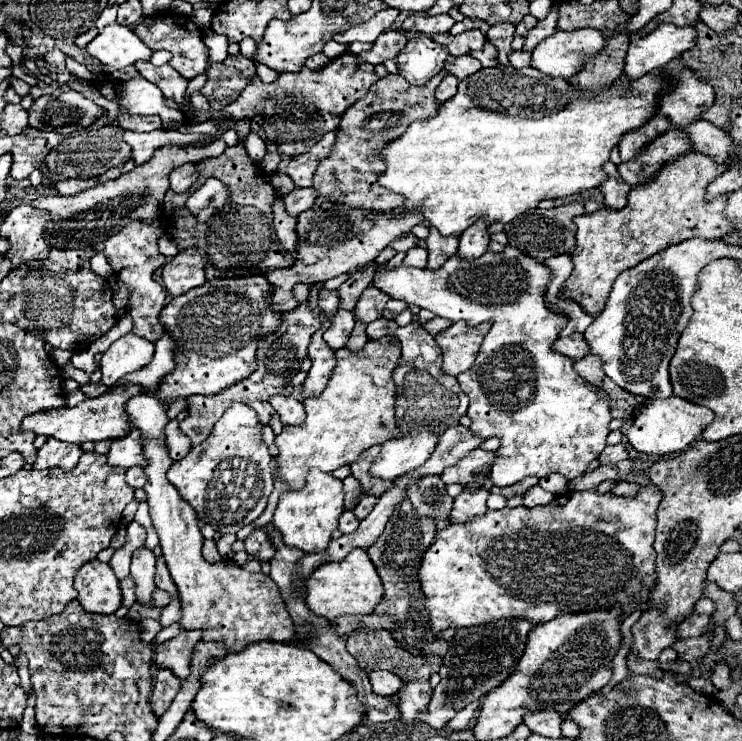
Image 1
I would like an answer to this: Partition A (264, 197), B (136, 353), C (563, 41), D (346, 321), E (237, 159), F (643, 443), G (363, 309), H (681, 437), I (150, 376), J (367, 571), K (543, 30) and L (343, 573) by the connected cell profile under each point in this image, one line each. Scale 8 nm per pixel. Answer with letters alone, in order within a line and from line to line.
A E
B
C
D
F H
G
I
J L
K

